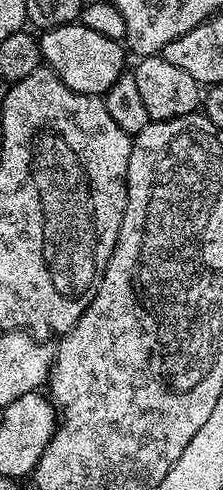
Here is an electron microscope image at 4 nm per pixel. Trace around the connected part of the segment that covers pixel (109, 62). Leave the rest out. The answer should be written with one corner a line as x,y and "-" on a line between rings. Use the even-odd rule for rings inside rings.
78,21
47,28
39,36
38,42
41,60
52,68
53,73
67,87
83,95
102,97
114,85
114,81
118,81
118,77
125,74
126,51
121,40
102,37
102,33
94,33
94,29
86,29

